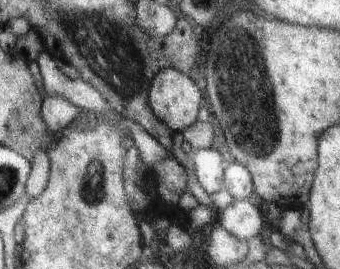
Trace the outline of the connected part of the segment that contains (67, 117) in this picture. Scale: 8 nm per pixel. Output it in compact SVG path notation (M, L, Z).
M47 95L43 99L42 117L48 131L54 136L61 134L84 112L76 108L71 102L58 95Z

